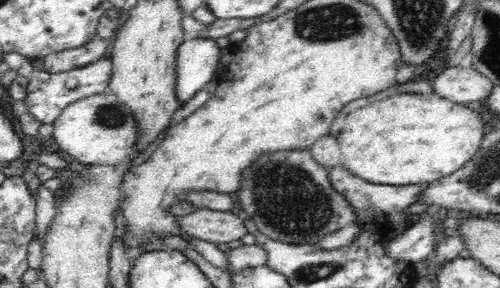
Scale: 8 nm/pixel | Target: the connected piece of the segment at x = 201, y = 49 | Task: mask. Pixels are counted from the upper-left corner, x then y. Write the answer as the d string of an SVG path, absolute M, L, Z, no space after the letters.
M211 38L184 41L177 51L175 93L179 103L189 101L206 83L217 78L221 48Z

